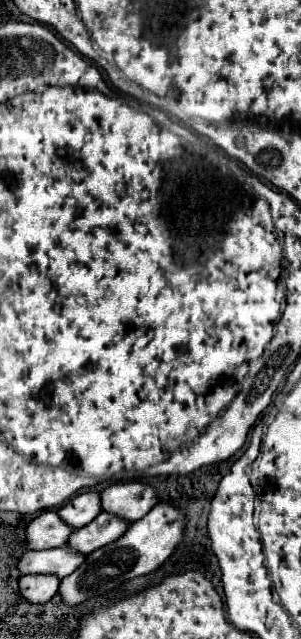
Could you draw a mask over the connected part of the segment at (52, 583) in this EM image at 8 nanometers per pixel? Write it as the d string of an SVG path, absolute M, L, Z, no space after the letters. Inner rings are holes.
M30 574L30 576L22 576L18 582L20 594L30 604L48 602L58 592L58 584L60 580L52 574Z

